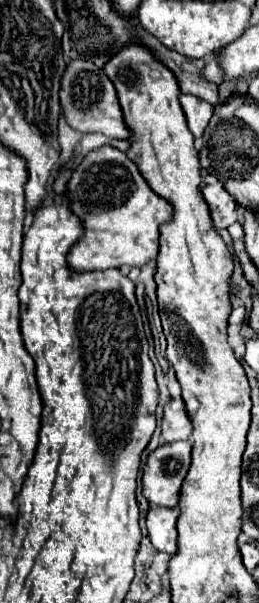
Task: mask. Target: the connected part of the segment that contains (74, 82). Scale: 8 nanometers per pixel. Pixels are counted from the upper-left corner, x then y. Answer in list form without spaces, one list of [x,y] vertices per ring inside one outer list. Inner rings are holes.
[[[75,59],[65,67],[65,73],[61,77],[61,89],[59,89],[59,99],[61,99],[61,109],[63,117],[79,133],[103,133],[113,139],[127,139],[129,129],[125,129],[125,121],[121,117],[121,107],[117,101],[117,93],[109,77],[93,65],[91,61],[85,59]]]

